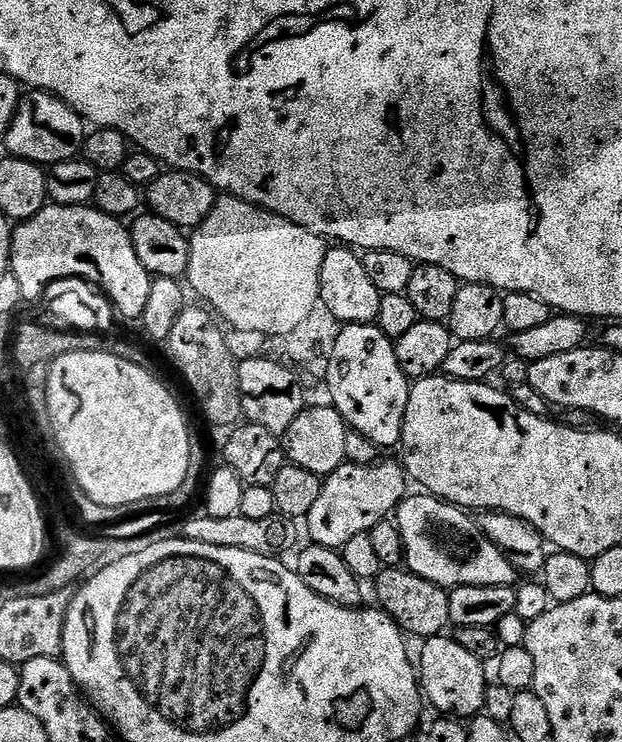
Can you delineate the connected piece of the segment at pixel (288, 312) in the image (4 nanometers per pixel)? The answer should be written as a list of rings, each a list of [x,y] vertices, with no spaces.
[[[221,195],[214,210],[210,210],[208,217],[191,233],[188,245],[187,287],[191,291],[193,288],[228,328],[282,338],[302,326],[302,322],[306,322],[306,318],[310,318],[312,311],[320,304],[322,262],[329,249],[324,237],[265,208],[259,208],[257,204],[236,196]]]

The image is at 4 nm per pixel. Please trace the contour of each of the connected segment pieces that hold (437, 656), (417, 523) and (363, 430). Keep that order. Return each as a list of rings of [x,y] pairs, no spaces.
[[[447,635],[429,636],[423,641],[424,649],[418,656],[418,679],[423,695],[437,708],[437,713],[452,718],[471,718],[484,711],[484,695],[490,681],[484,677],[485,665],[470,650],[462,650],[455,638]]]
[[[409,494],[404,497],[399,508],[394,513],[394,519],[402,534],[404,543],[404,564],[409,572],[426,578],[426,582],[434,582],[445,590],[461,588],[462,586],[506,586],[513,587],[517,583],[518,573],[515,568],[486,538],[486,534],[480,529],[475,519],[471,520],[469,513],[456,504],[449,504],[447,500],[441,500],[431,494]]]
[[[345,324],[341,327],[338,342],[334,342],[334,354],[330,354],[327,384],[331,406],[344,416],[344,421],[351,431],[370,438],[370,442],[374,442],[381,450],[388,450],[400,444],[410,381],[402,374],[402,366],[398,366],[395,343],[386,334],[382,334],[380,328],[375,324]]]

